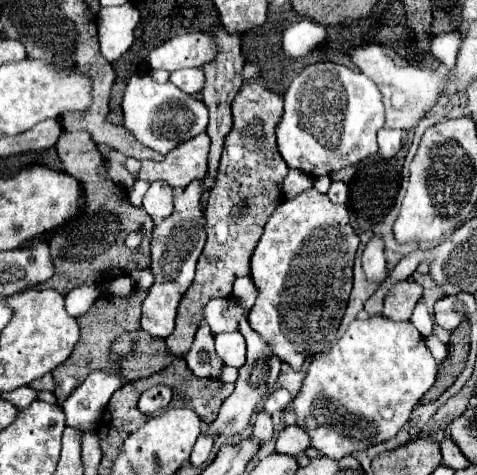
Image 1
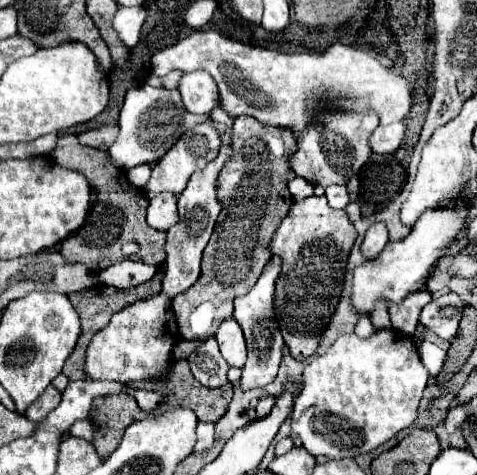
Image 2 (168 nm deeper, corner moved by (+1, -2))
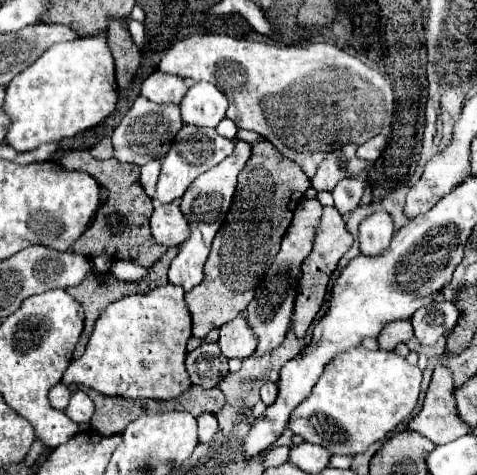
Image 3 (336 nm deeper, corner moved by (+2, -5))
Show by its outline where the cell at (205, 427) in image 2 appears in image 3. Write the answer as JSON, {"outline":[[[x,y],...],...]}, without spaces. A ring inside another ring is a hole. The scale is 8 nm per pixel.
{"outline":[[[204,413],[198,417],[198,437],[200,441],[208,443],[212,439],[212,435],[216,433],[218,429],[218,423],[216,423],[216,415],[212,413]]]}

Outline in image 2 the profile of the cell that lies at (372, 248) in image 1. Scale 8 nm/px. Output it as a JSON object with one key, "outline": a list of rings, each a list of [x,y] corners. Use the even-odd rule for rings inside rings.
{"outline":[[[373,224],[365,234],[365,240],[361,244],[361,254],[367,260],[375,260],[383,252],[387,242],[389,242],[389,238],[387,238],[385,224]]]}

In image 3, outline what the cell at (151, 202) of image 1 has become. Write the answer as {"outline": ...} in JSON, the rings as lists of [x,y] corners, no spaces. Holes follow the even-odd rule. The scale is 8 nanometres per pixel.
{"outline":[[[178,201],[156,205],[150,217],[150,227],[154,239],[166,247],[180,247],[190,237],[190,227],[178,207]]]}

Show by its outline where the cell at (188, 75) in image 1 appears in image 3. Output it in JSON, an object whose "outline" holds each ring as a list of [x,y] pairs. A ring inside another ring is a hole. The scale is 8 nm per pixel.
{"outline":[[[200,81],[192,85],[180,103],[180,113],[184,123],[194,123],[198,127],[216,127],[226,117],[228,99],[212,83]]]}

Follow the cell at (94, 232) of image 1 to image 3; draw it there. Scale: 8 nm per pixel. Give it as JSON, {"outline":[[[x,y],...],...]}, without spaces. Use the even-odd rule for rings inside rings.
{"outline":[[[68,151],[64,155],[66,157],[62,159],[62,167],[90,173],[108,191],[108,199],[98,209],[92,227],[72,245],[72,251],[80,253],[88,259],[94,259],[96,255],[106,253],[114,261],[118,261],[118,259],[126,259],[130,255],[130,251],[136,249],[138,263],[142,267],[152,267],[166,253],[168,247],[156,243],[150,233],[148,221],[150,221],[150,213],[152,213],[152,199],[144,193],[144,189],[140,185],[140,165],[120,163],[114,157],[100,161],[100,159],[94,159],[88,151]]]}

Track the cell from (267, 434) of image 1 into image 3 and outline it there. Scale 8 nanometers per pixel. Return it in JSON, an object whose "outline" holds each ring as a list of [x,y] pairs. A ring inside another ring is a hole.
{"outline":[[[266,383],[266,385],[262,385],[262,389],[260,389],[262,401],[264,401],[266,405],[272,405],[272,403],[276,401],[276,393],[278,393],[278,385],[276,385],[276,383]]]}

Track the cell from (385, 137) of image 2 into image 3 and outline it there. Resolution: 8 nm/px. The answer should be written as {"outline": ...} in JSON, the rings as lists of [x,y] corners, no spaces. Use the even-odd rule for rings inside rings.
{"outline":[[[376,135],[376,137],[372,137],[370,141],[366,141],[364,145],[358,147],[358,157],[364,159],[364,161],[376,161],[382,155],[384,147],[386,147],[386,137]]]}

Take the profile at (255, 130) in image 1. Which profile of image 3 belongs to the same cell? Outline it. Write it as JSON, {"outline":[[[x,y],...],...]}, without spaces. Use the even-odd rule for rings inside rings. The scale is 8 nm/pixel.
{"outline":[[[270,141],[254,143],[252,157],[238,175],[234,203],[222,229],[216,233],[212,251],[204,265],[204,281],[186,293],[186,305],[192,315],[192,335],[204,339],[212,329],[238,317],[252,301],[258,283],[264,279],[280,241],[290,227],[294,209],[310,187],[302,169],[286,159]]]}

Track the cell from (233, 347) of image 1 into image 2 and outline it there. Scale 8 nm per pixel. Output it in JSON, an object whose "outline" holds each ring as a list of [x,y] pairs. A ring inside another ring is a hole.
{"outline":[[[233,318],[225,320],[219,326],[215,340],[219,342],[219,350],[221,350],[221,354],[229,366],[241,368],[245,364],[247,348],[245,348],[245,340],[243,340],[243,330]]]}

